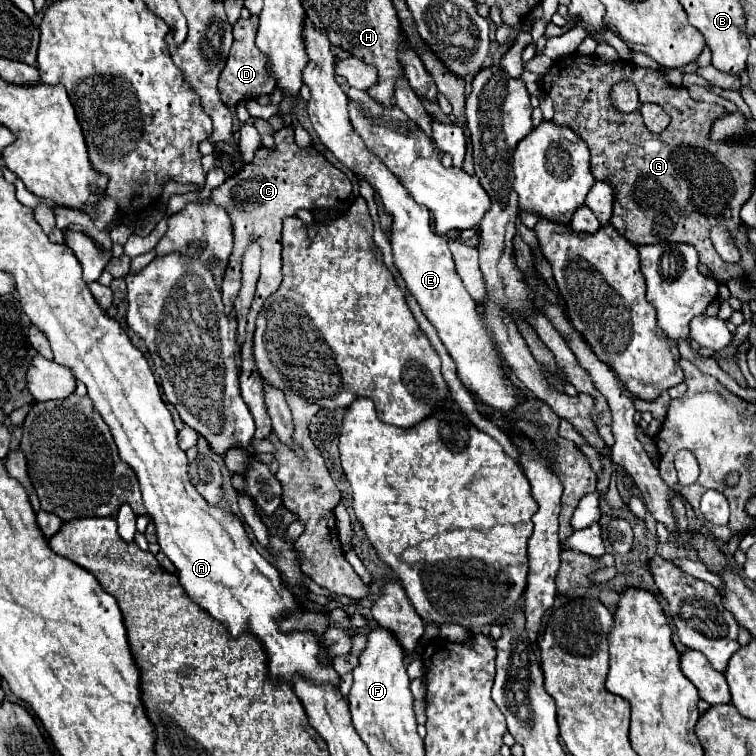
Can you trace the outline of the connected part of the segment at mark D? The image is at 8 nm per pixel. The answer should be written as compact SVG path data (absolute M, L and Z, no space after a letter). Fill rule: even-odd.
M250 16L246 20L240 18L234 24L234 44L232 44L232 50L228 54L226 66L224 66L224 70L220 74L220 82L218 82L222 102L228 106L236 106L238 102L252 100L262 94L272 94L276 88L276 82L272 82L272 78L268 78L268 62L264 62L264 54L260 54L260 50L254 44L256 30L258 30L258 16Z

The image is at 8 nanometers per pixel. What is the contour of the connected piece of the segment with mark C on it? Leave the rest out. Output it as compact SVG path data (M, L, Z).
M284 126L274 132L274 148L260 146L260 150L254 154L252 164L244 164L234 176L230 176L226 182L222 182L216 190L212 190L212 200L222 206L234 226L234 252L230 254L226 274L222 280L222 300L226 306L226 312L232 310L232 304L236 300L236 294L240 290L240 258L246 250L246 246L254 240L262 246L262 266L260 266L260 278L256 282L256 292L250 304L248 312L248 324L246 324L246 342L242 346L242 372L240 372L240 390L242 398L248 404L254 420L256 420L256 438L266 438L272 430L270 418L264 408L264 392L262 392L262 378L256 370L254 354L252 354L252 336L254 336L254 322L256 316L264 304L264 300L278 290L282 282L282 258L280 258L280 230L282 220L286 216L296 216L296 210L306 208L312 210L321 208L325 210L339 210L341 205L350 196L352 184L344 172L324 160L320 152L314 148L298 148L294 142L294 126Z

